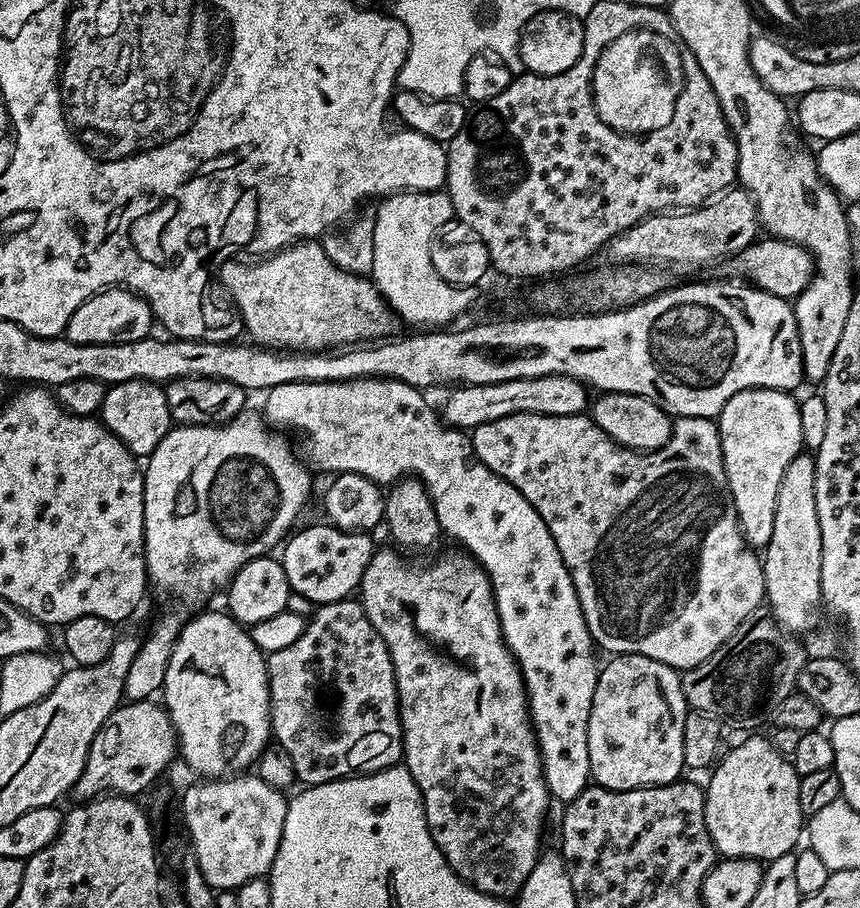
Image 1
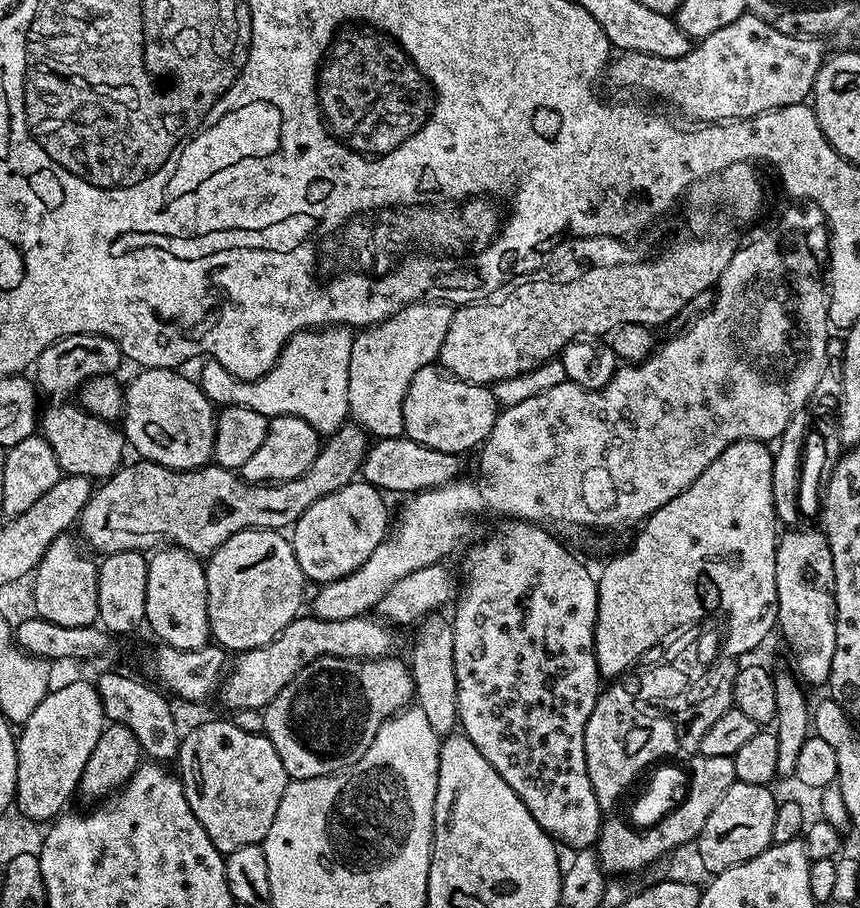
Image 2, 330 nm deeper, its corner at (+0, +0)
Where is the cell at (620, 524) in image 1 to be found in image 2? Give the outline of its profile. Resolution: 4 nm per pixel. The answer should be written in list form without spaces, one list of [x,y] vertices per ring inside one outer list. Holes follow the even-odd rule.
[[[405,435],[386,436],[377,439],[369,447],[364,459],[362,476],[367,483],[374,485],[385,494],[391,492],[415,494],[424,492],[427,488],[441,488],[444,484],[451,484],[461,475],[460,462],[462,460],[459,455],[430,449],[428,446],[408,440]]]

